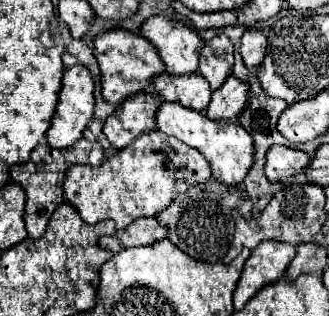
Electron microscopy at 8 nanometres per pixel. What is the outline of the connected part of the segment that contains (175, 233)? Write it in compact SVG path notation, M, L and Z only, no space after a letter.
M214 177L200 185L192 185L184 197L176 197L168 209L164 209L156 219L168 227L168 239L182 249L186 255L198 261L214 264L226 255L234 237L234 217L232 209L238 205L240 193L236 187L220 185Z

